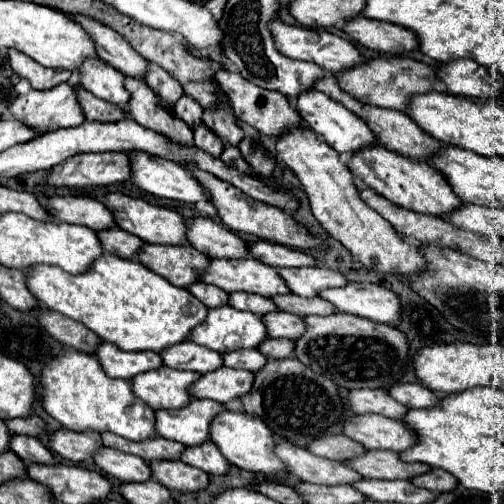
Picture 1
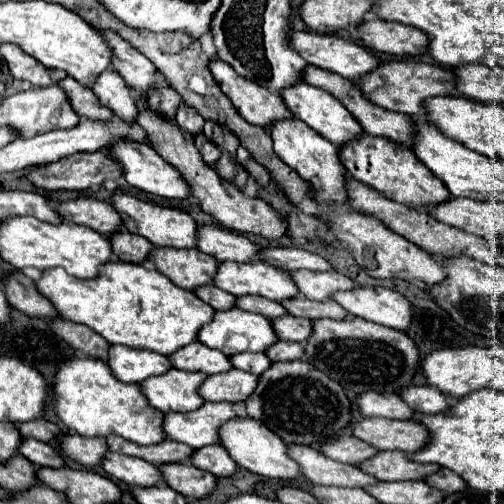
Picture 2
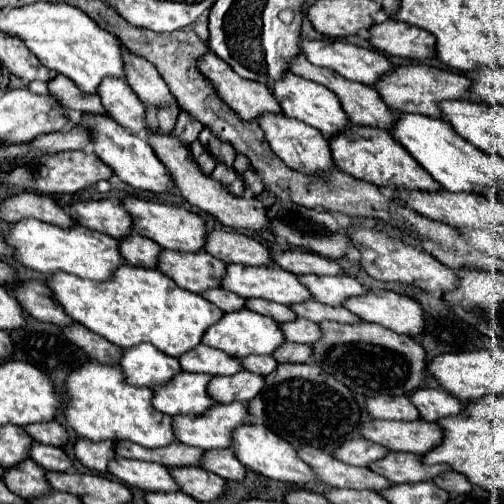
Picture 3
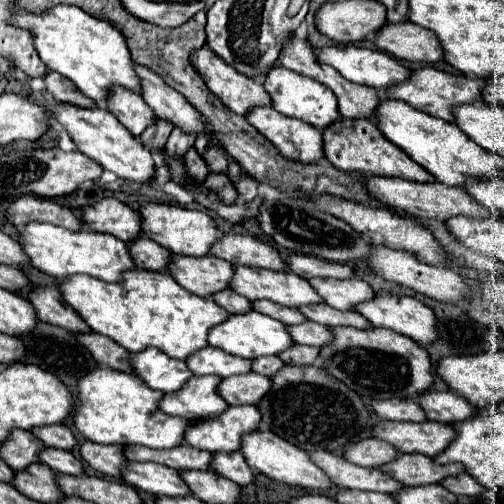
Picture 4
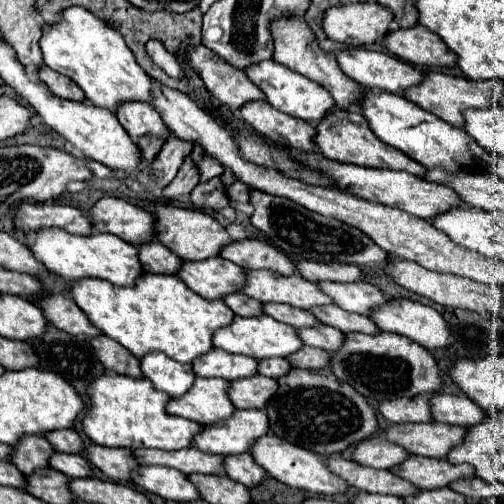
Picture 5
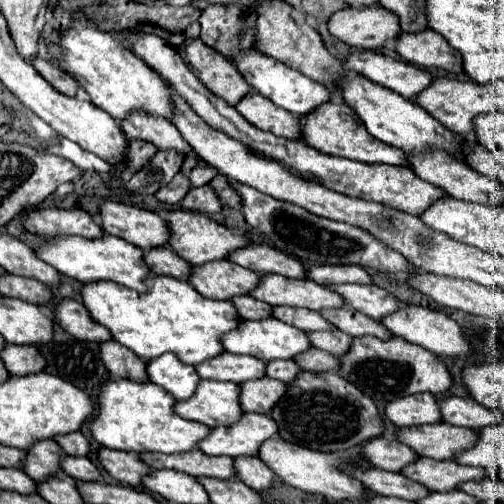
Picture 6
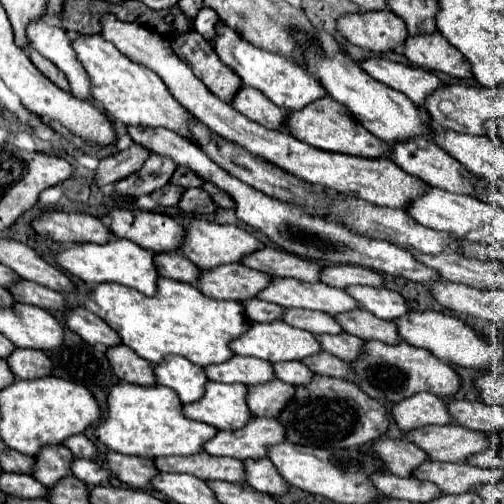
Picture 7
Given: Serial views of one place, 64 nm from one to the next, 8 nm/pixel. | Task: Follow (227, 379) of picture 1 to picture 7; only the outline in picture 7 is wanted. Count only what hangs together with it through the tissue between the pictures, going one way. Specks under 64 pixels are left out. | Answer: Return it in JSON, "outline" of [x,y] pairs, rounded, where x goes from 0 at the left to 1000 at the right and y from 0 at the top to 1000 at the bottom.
{"outline":[[[560,754],[496,766],[492,806],[504,825],[548,829],[556,821],[556,810],[563,810],[563,802],[579,794],[579,778],[587,778],[587,770],[575,762],[563,762]]]}

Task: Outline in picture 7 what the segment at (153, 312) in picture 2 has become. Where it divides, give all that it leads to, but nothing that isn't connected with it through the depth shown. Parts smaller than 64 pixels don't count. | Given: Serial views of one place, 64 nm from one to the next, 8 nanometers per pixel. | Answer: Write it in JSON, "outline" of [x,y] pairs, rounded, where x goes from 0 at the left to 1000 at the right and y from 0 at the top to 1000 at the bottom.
{"outline":[[[337,552],[313,556],[313,583],[302,591],[242,563],[194,563],[183,587],[198,607],[194,627],[238,663],[250,687],[302,722],[317,722],[325,706],[365,706],[405,730],[452,718],[464,706],[456,675],[476,671],[500,647],[476,599],[413,591],[385,563]]]}

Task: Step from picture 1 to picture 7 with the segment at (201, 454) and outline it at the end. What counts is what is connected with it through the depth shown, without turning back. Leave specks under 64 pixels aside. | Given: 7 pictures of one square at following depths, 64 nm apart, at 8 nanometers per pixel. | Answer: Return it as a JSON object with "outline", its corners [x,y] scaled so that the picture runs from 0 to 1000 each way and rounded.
{"outline":[[[484,913],[488,925],[488,956],[524,980],[563,984],[571,976],[567,952],[548,937],[548,925],[532,913]]]}

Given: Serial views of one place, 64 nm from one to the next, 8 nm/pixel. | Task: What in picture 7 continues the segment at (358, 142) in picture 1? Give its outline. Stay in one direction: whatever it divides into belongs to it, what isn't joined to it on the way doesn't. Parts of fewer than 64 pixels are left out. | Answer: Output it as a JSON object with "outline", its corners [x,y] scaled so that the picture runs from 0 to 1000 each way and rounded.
{"outline":[[[444,44],[429,48],[429,71],[421,75],[421,87],[425,87],[433,115],[452,135],[460,135],[488,171],[512,175],[524,190],[532,190],[556,214],[595,218],[607,206],[615,206],[647,187],[647,179],[635,171],[635,163],[619,147],[611,147],[595,127],[587,127],[583,119],[575,119],[567,111],[552,111],[524,95],[508,95],[504,87],[484,79],[472,63],[464,63]]]}

